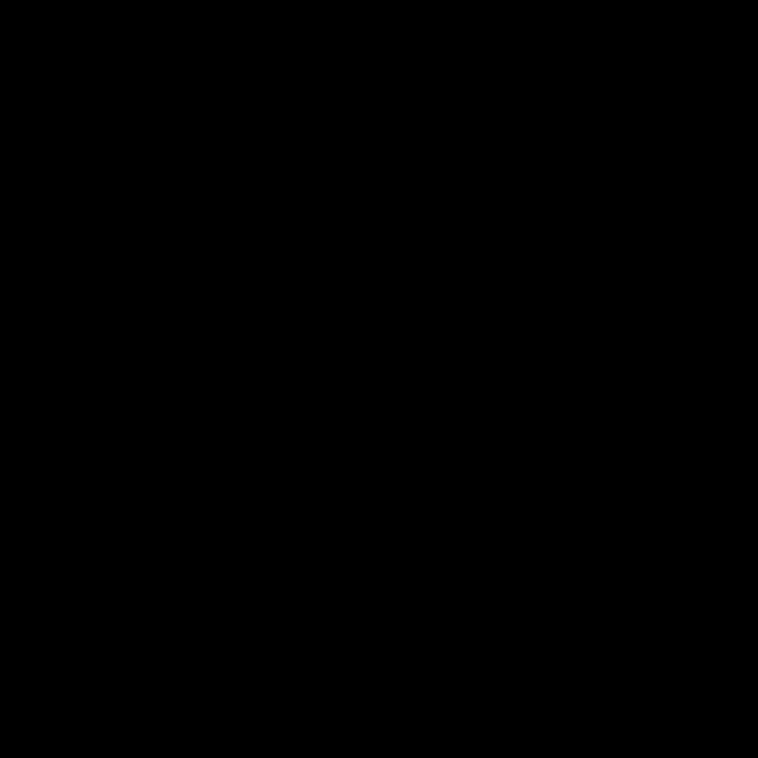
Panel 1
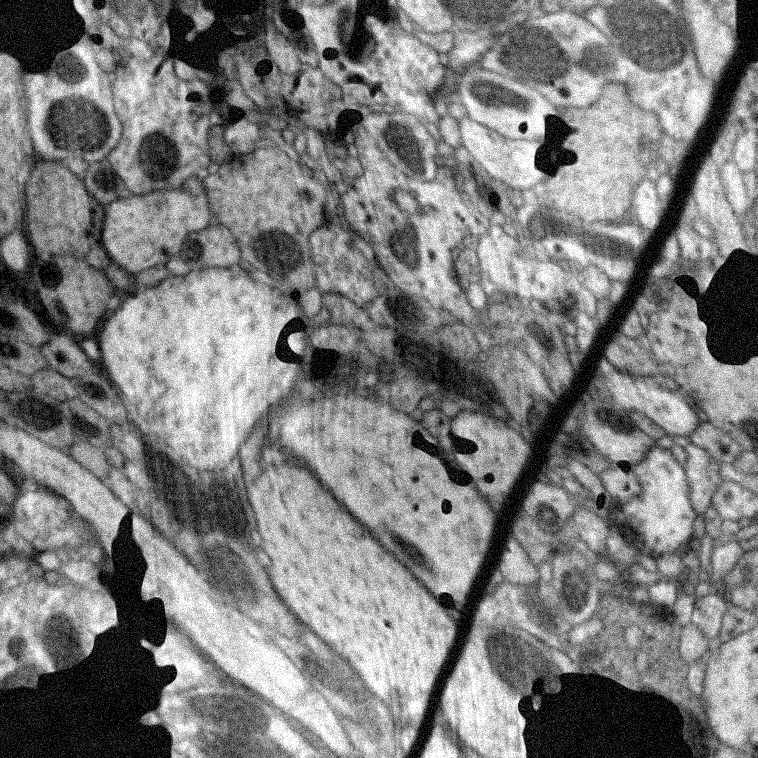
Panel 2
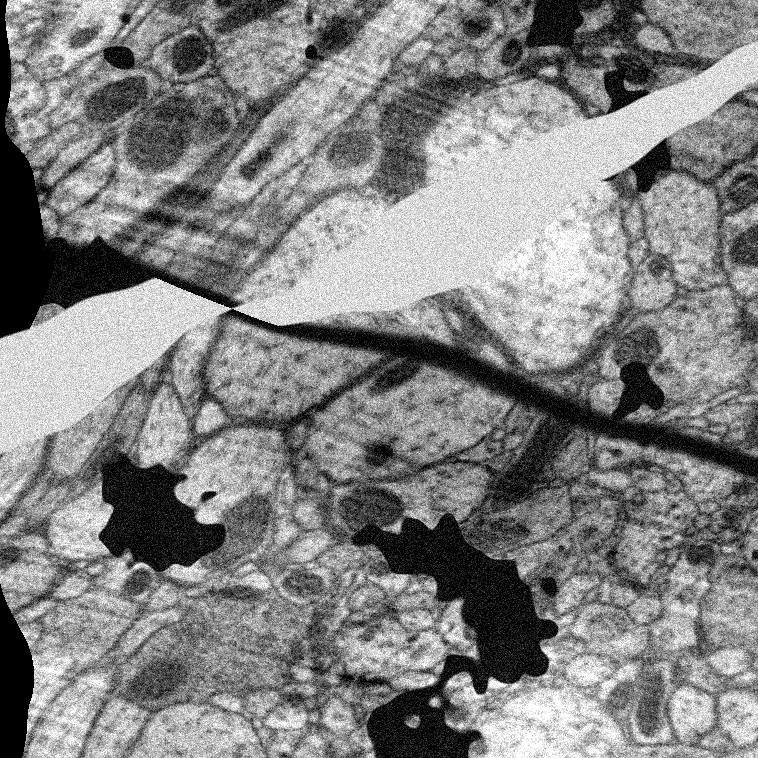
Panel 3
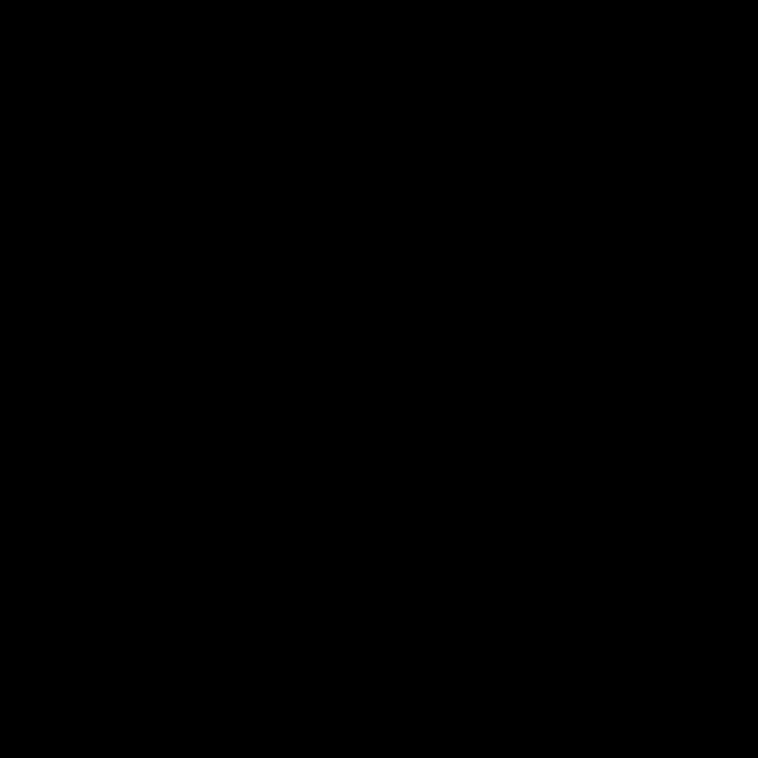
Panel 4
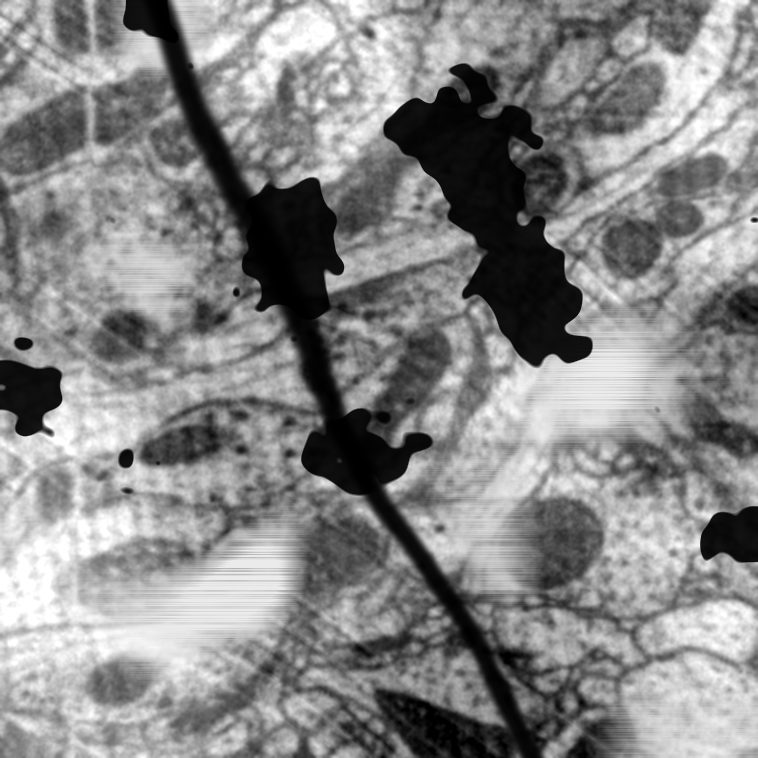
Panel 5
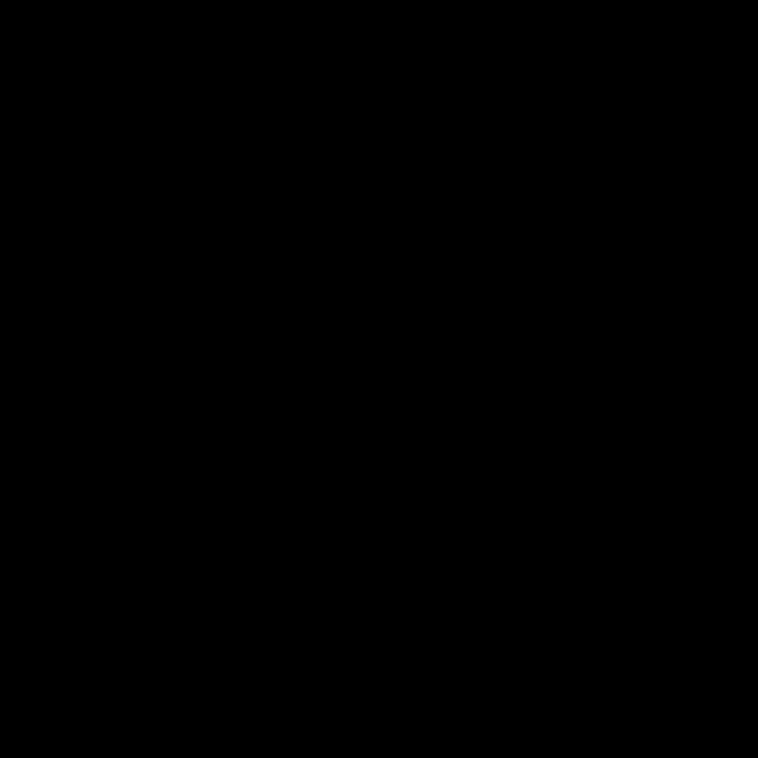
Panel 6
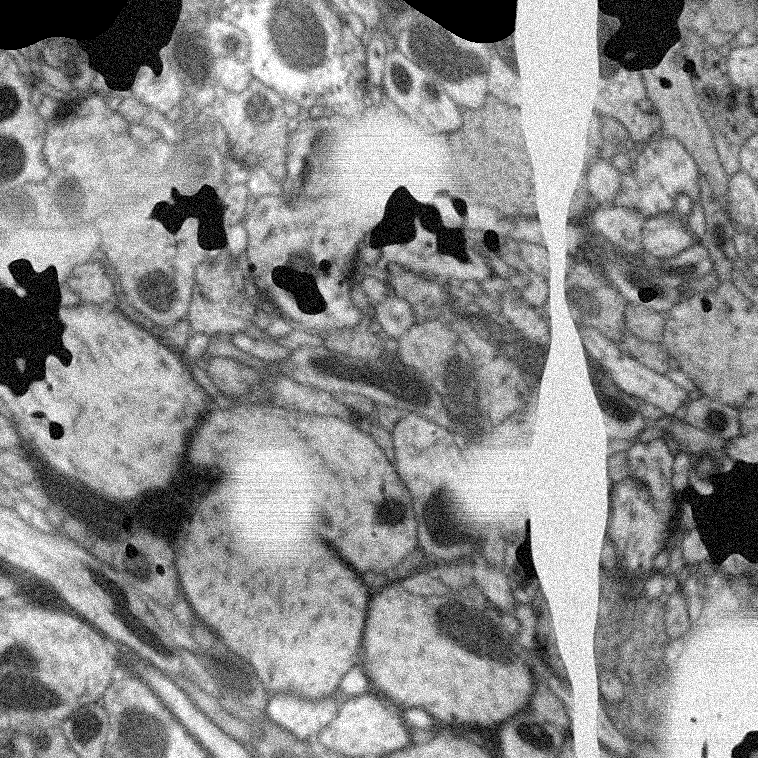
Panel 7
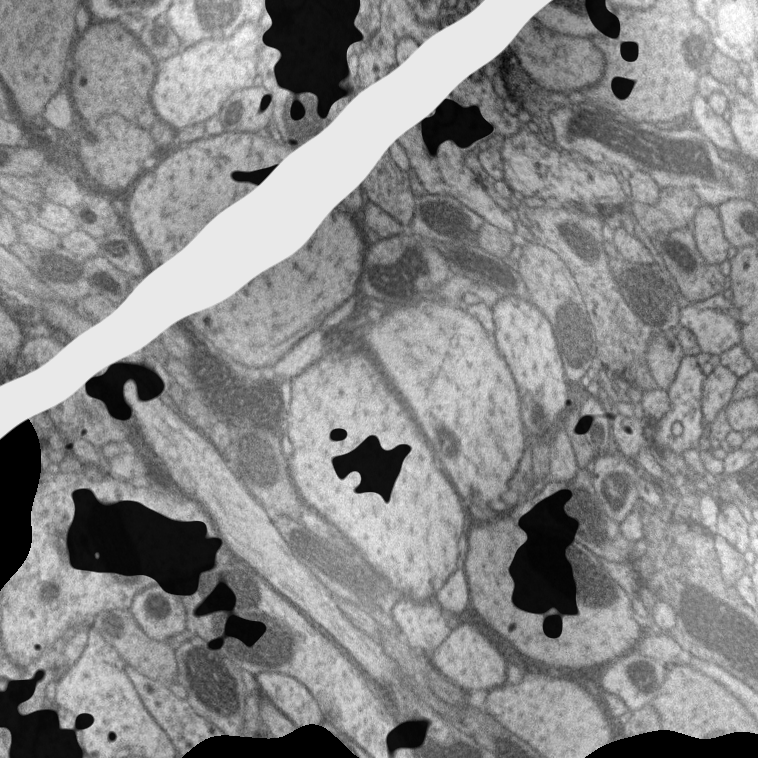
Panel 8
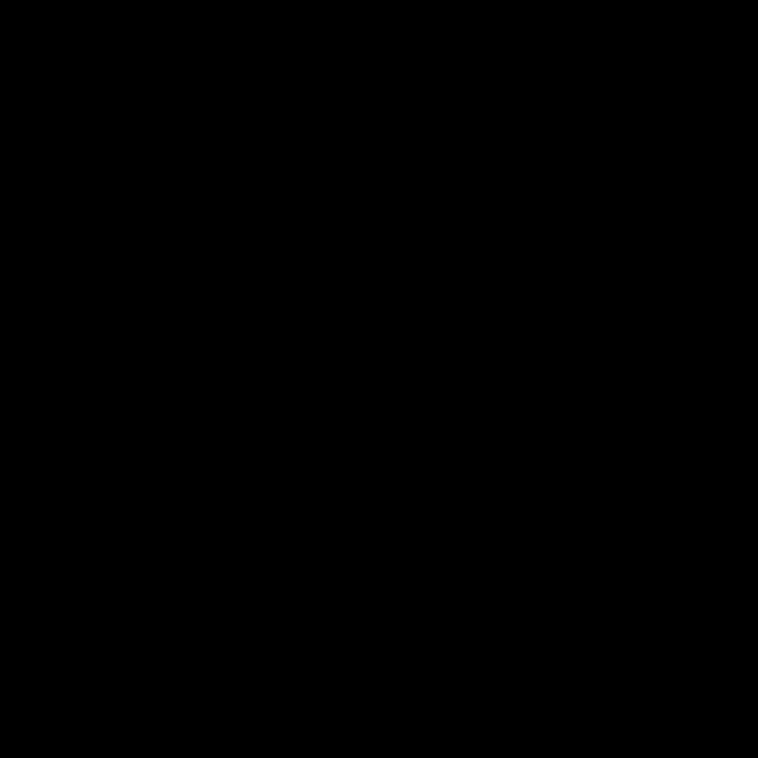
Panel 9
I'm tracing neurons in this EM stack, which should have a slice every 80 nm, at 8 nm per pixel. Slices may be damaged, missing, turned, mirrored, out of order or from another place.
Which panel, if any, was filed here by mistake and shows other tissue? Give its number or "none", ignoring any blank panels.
5

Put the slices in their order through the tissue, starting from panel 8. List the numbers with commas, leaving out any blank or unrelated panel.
8, 2, 3, 7

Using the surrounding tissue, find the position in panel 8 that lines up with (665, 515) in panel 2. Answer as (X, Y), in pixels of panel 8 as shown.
(677, 428)

